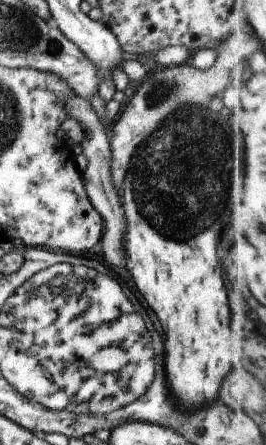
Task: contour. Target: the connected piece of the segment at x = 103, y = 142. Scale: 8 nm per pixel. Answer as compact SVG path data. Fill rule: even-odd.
M77 94L71 95L71 97L63 103L63 109L65 109L67 117L75 119L75 121L81 125L83 133L85 133L85 137L79 147L81 147L83 157L87 160L87 165L81 174L89 203L91 203L91 207L93 207L93 209L101 215L101 219L103 219L103 233L100 239L103 257L112 267L125 269L125 265L123 265L123 257L125 257L125 251L123 251L125 215L123 214L123 209L119 202L119 197L117 196L117 189L115 189L115 185L111 183L111 153L108 131L103 131L101 120L97 117L92 105L87 103L85 99L77 97Z

